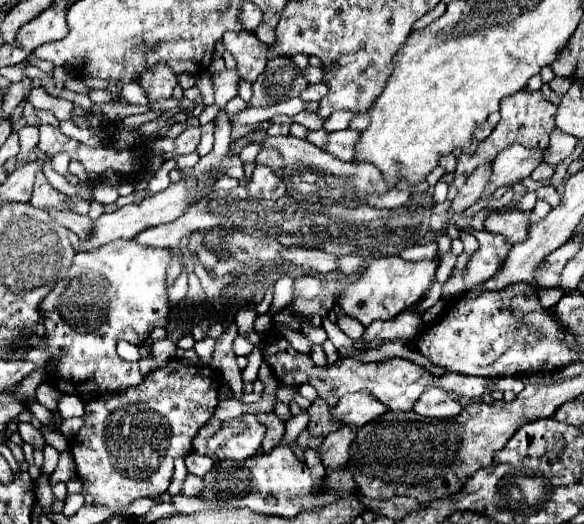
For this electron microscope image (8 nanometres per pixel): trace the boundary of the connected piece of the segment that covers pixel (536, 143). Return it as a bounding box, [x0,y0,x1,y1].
[455,89,557,187]

